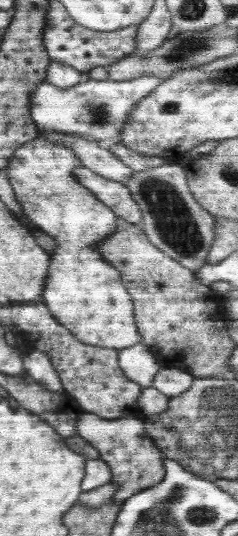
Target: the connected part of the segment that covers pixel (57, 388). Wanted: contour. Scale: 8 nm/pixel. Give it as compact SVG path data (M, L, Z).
M39 349L26 351L24 358L27 374L35 380L41 388L46 388L51 392L65 392L54 366L51 364L46 352Z

